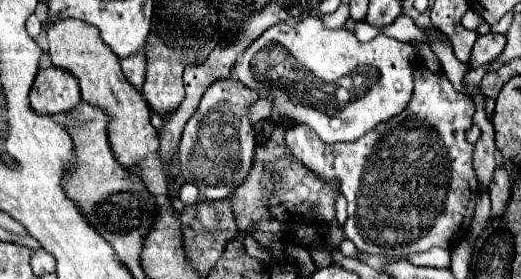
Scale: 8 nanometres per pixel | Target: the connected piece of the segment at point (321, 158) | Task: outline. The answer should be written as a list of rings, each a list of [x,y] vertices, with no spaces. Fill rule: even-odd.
[[[420,61],[414,67],[414,95],[408,107],[390,121],[364,133],[358,141],[326,145],[306,125],[288,127],[284,141],[288,151],[298,157],[306,169],[312,169],[316,177],[338,183],[338,191],[348,201],[348,219],[344,225],[346,239],[350,239],[358,251],[400,259],[412,253],[430,251],[432,247],[454,249],[454,245],[466,237],[478,193],[478,181],[472,167],[474,145],[466,141],[466,131],[472,127],[472,115],[472,97],[456,91],[444,71],[430,71],[424,61]]]

